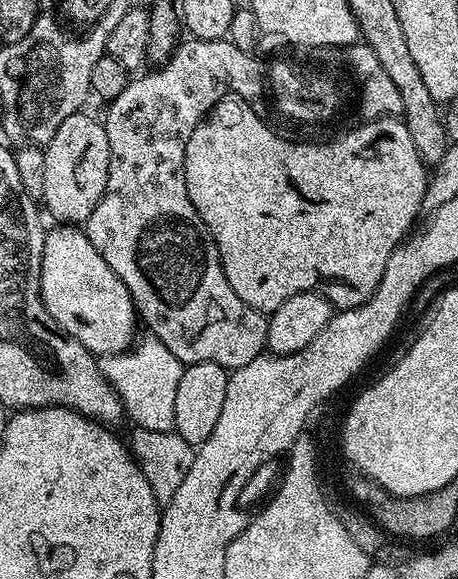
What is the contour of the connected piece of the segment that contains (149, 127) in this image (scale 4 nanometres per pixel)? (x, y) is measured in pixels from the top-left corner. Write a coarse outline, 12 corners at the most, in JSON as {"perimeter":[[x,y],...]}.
{"perimeter":[[187,38],[106,105],[93,250],[184,366],[264,355],[185,186],[217,101],[265,72]]}

